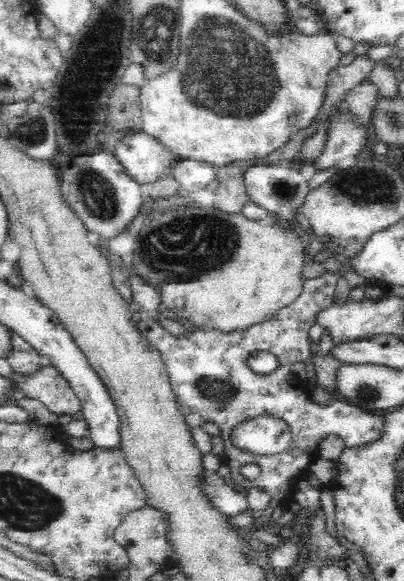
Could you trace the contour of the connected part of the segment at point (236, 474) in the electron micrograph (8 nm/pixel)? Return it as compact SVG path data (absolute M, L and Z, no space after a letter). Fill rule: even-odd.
M328 271L304 279L301 282L301 295L293 303L281 308L270 320L235 332L199 328L193 333L189 332L185 338L175 338L145 314L141 315L141 321L137 324L139 332L157 348L164 360L173 390L177 394L177 405L185 414L199 415L203 421L220 426L220 437L224 445L222 458L224 464L231 468L231 483L240 490L257 487L271 495L269 504L260 515L261 527L269 527L273 523L271 517L275 508L285 499L291 498L293 481L297 479L299 471L309 468L317 456L322 438L333 433L345 442L346 448L363 449L377 444L388 429L385 416L363 412L358 406L347 404L340 397L327 407L315 404L308 395L305 381L291 371L295 363L305 362L309 358L309 330L317 325L318 316L332 307L337 280L336 274ZM261 351L271 351L277 355L282 367L269 375L256 373L249 366L249 359ZM259 417L272 417L287 423L291 433L289 446L279 453L258 454L235 445L232 434L245 426L247 421L255 421ZM246 463L256 463L261 475L253 479L245 477L241 467Z

